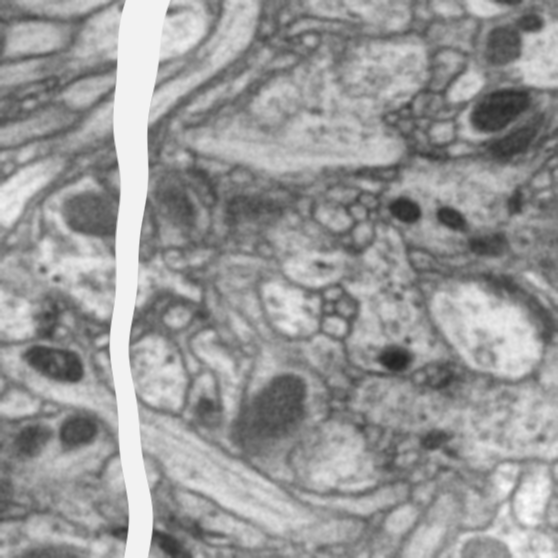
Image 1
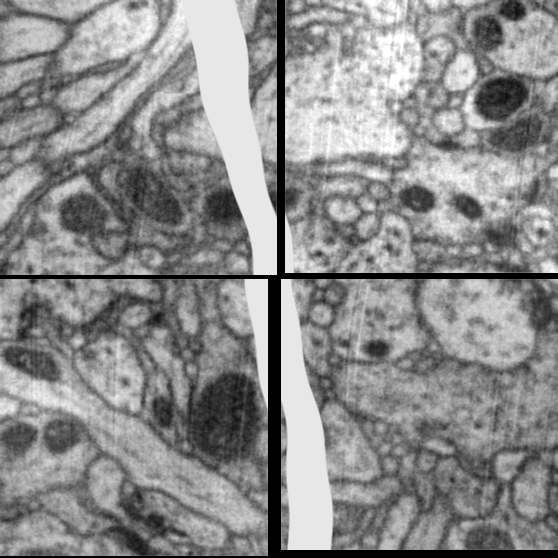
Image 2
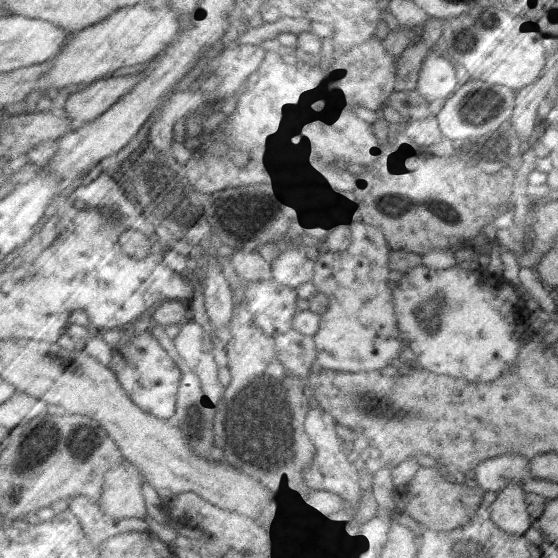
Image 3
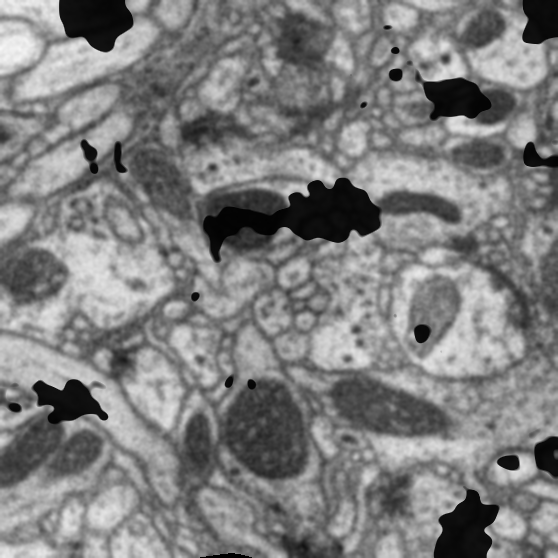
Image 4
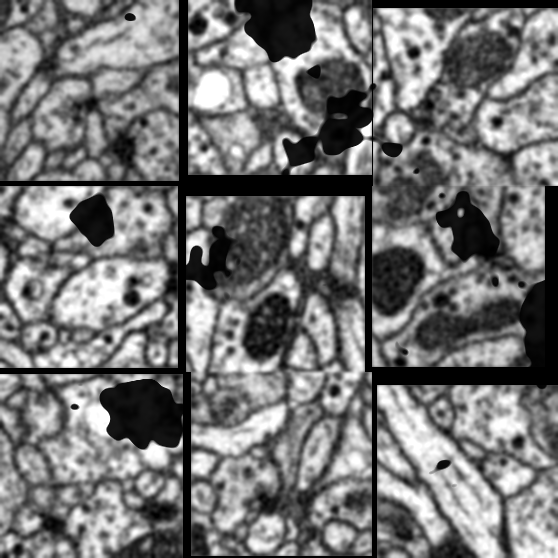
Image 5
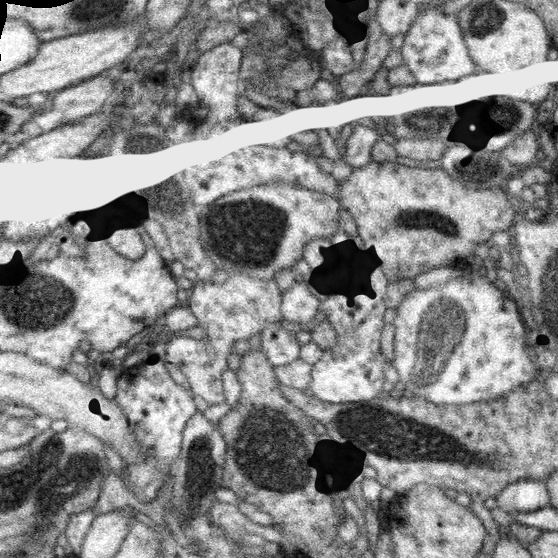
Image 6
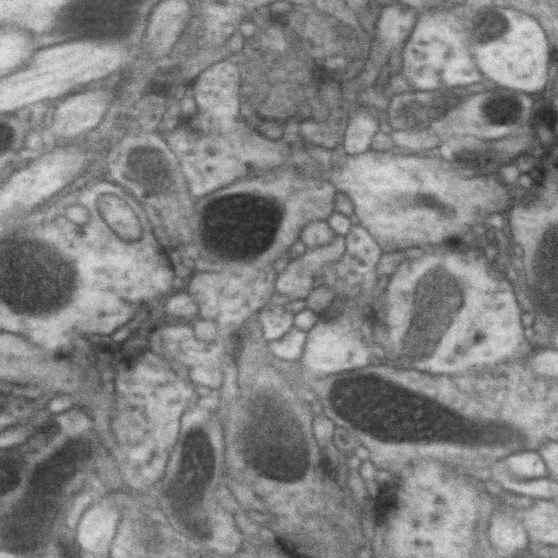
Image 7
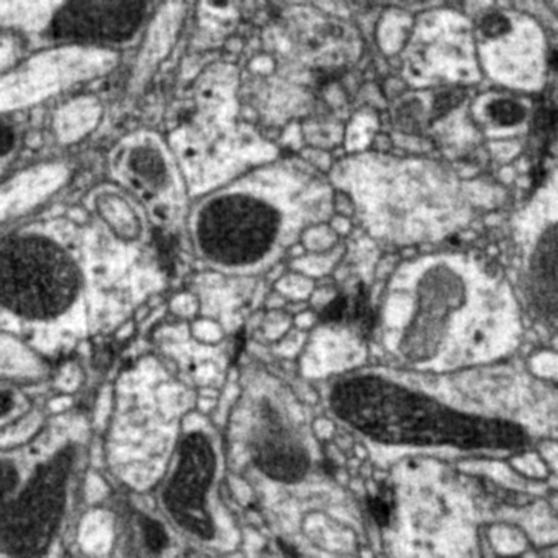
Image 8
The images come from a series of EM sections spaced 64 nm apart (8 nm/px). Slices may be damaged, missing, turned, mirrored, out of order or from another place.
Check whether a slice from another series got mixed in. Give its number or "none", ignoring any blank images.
5

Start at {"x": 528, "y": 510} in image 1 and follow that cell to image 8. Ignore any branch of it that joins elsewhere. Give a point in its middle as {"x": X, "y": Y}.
{"x": 509, "y": 541}

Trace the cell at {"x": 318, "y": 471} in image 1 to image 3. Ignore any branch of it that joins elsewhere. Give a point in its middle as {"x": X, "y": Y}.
{"x": 334, "y": 471}

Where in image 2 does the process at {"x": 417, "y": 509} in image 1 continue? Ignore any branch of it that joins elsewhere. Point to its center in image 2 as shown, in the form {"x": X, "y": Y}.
{"x": 403, "y": 514}

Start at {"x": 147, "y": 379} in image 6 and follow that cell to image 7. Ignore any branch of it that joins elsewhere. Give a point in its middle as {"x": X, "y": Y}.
{"x": 153, "y": 400}

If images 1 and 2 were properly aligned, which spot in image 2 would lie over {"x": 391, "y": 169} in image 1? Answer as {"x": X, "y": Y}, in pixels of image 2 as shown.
{"x": 402, "y": 159}

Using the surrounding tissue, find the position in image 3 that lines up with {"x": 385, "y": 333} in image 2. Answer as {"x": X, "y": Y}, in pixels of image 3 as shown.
{"x": 370, "y": 343}

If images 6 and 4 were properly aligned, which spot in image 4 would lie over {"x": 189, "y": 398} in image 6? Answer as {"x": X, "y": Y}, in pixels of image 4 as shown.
{"x": 186, "y": 383}

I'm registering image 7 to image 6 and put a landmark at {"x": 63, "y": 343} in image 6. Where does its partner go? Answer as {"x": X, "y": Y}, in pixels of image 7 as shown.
{"x": 60, "y": 323}

